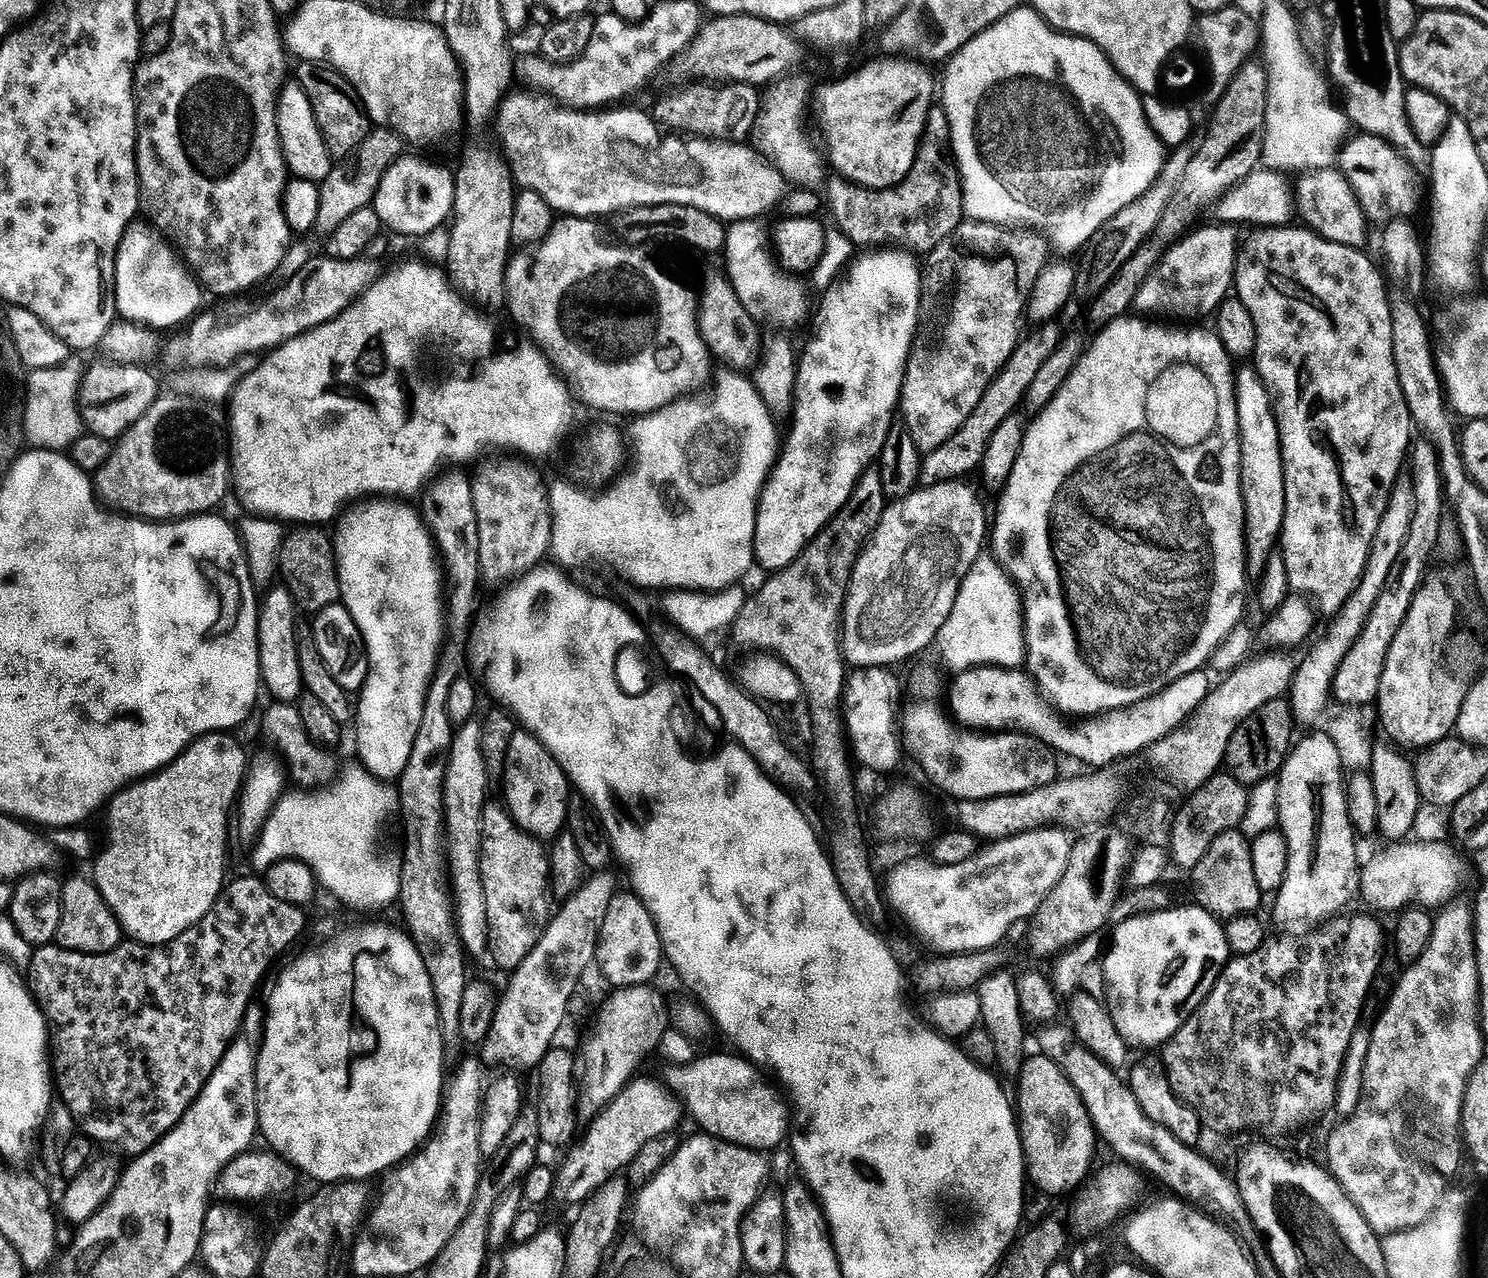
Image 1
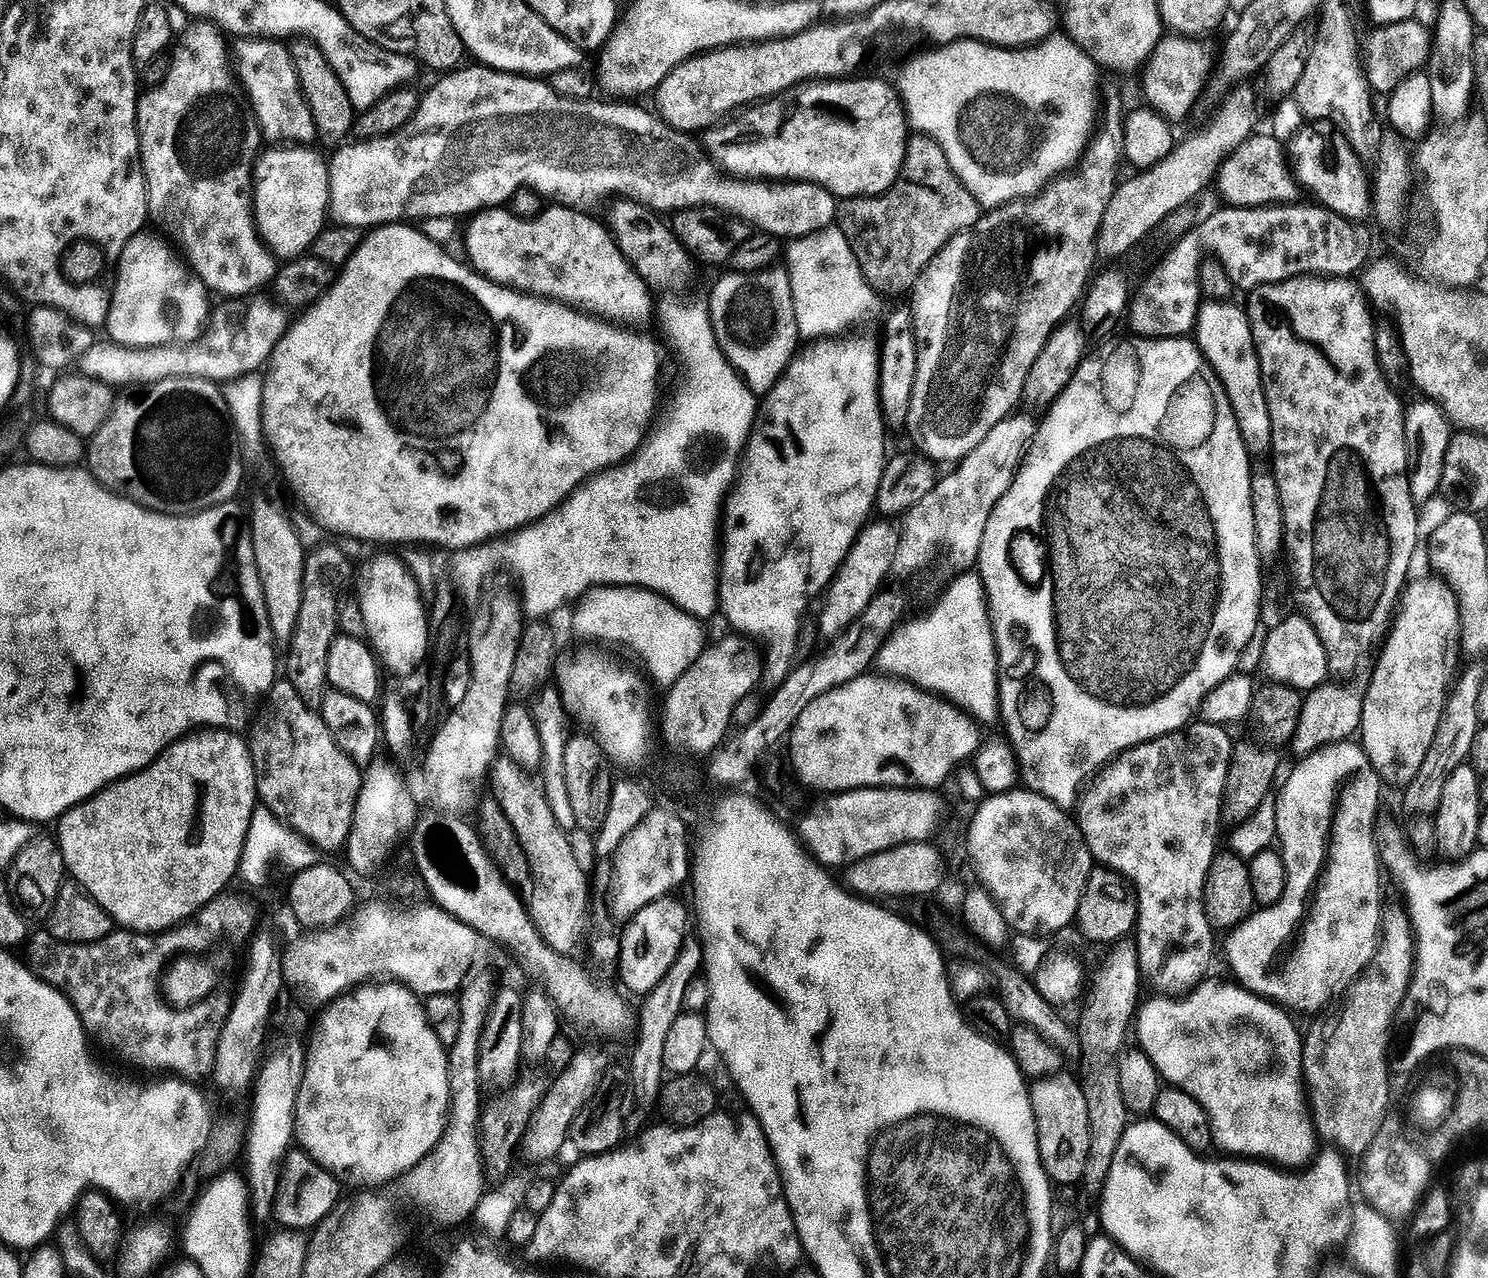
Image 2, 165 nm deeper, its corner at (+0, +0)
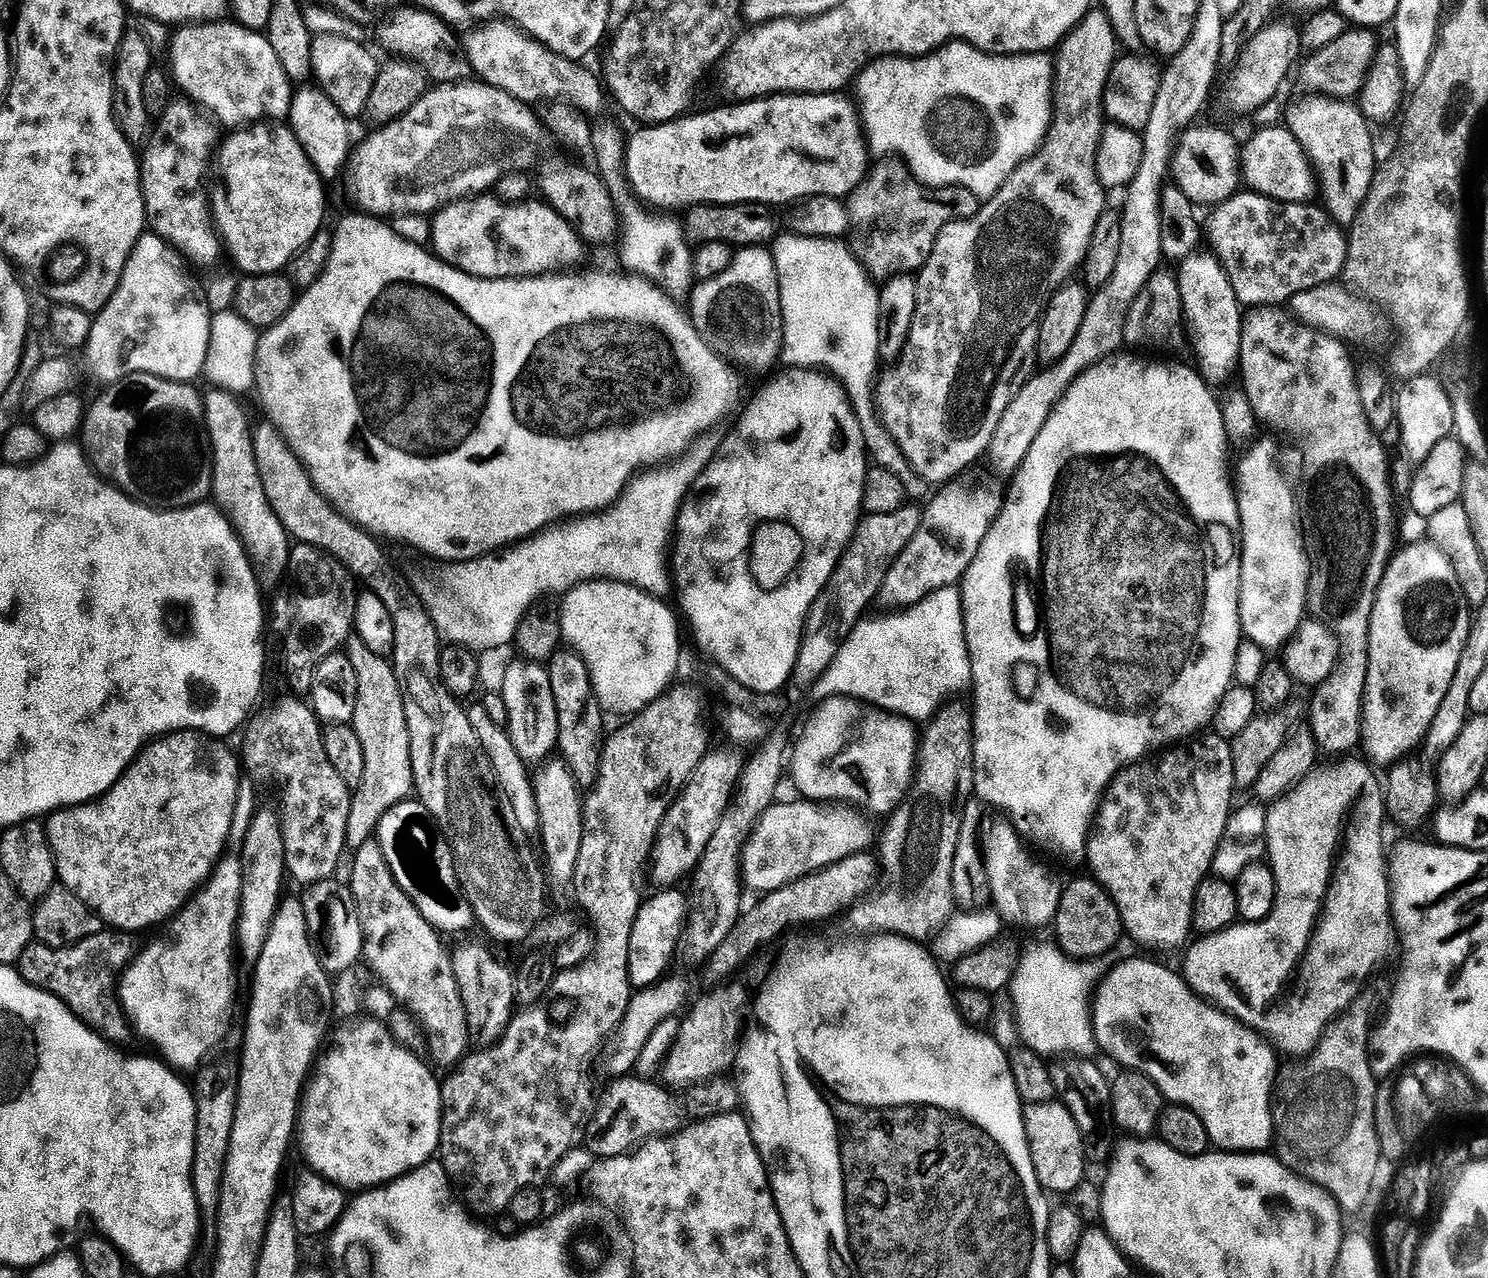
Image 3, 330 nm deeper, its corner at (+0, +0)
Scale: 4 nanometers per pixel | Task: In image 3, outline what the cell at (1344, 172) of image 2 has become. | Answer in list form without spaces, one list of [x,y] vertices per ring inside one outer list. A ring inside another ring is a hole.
[[[1287,127],[1264,128],[1258,131],[1245,146],[1243,143],[1239,157],[1243,185],[1256,195],[1269,197],[1280,204],[1307,204],[1317,195],[1315,171],[1303,146]]]

